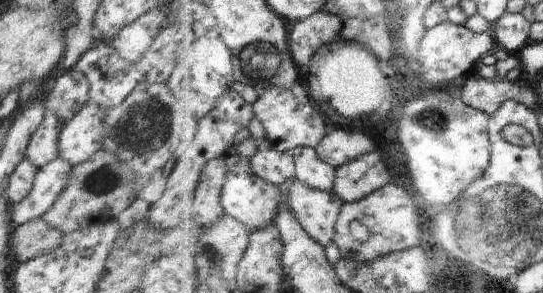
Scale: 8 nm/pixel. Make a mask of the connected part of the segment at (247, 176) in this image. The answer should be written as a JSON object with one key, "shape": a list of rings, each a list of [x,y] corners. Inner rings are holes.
{"shape":[[[251,137],[241,145],[233,145],[225,155],[231,171],[223,187],[223,207],[227,215],[239,218],[239,221],[242,221],[251,232],[271,227],[279,215],[279,205],[281,205],[280,186],[259,177],[252,164],[253,157],[265,146],[266,144],[257,143],[257,139]]]}

